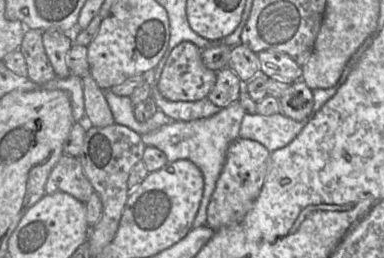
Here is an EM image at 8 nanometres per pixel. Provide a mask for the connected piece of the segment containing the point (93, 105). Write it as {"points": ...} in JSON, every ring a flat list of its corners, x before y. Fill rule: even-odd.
{"points":[[82,78,86,121,89,126,106,127,115,123,112,111,94,78]]}

